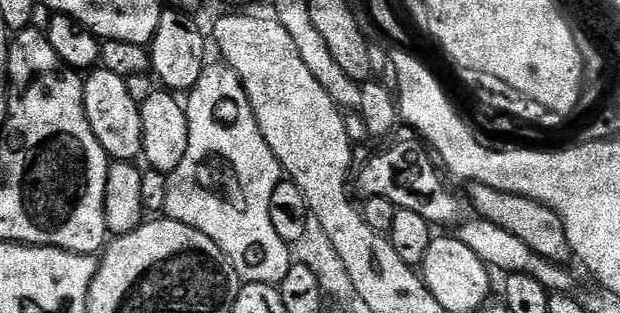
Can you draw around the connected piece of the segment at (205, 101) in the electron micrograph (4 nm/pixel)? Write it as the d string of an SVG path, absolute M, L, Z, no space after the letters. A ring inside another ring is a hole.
M225 63L207 64L206 69L196 79L196 83L188 90L184 108L188 119L188 152L185 153L180 167L168 175L168 203L165 216L171 221L188 223L188 227L196 227L196 231L208 235L220 251L232 263L243 282L251 285L281 286L284 275L288 275L292 264L291 246L280 235L276 235L276 227L272 227L272 214L268 211L268 203L272 203L272 191L284 180L282 164L272 155L260 127L256 123L256 115L250 106L248 95L242 86L242 80L236 71Z

